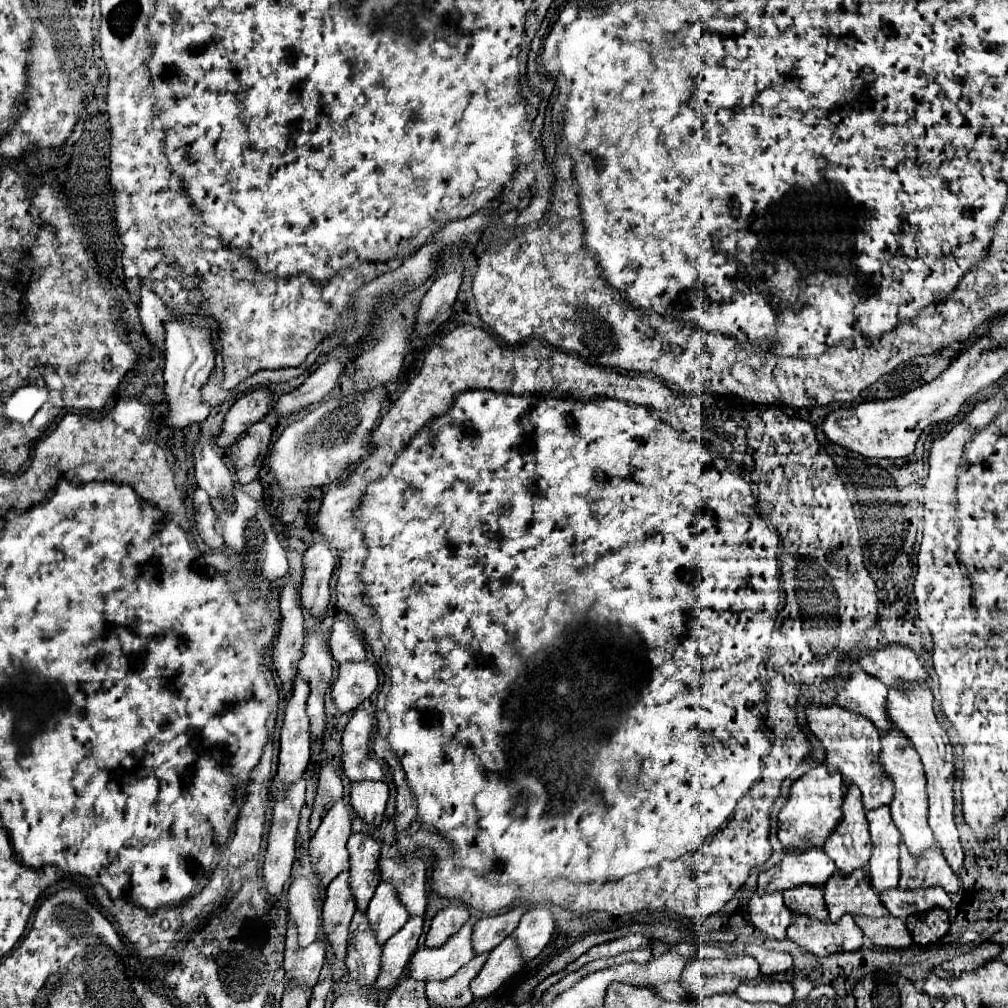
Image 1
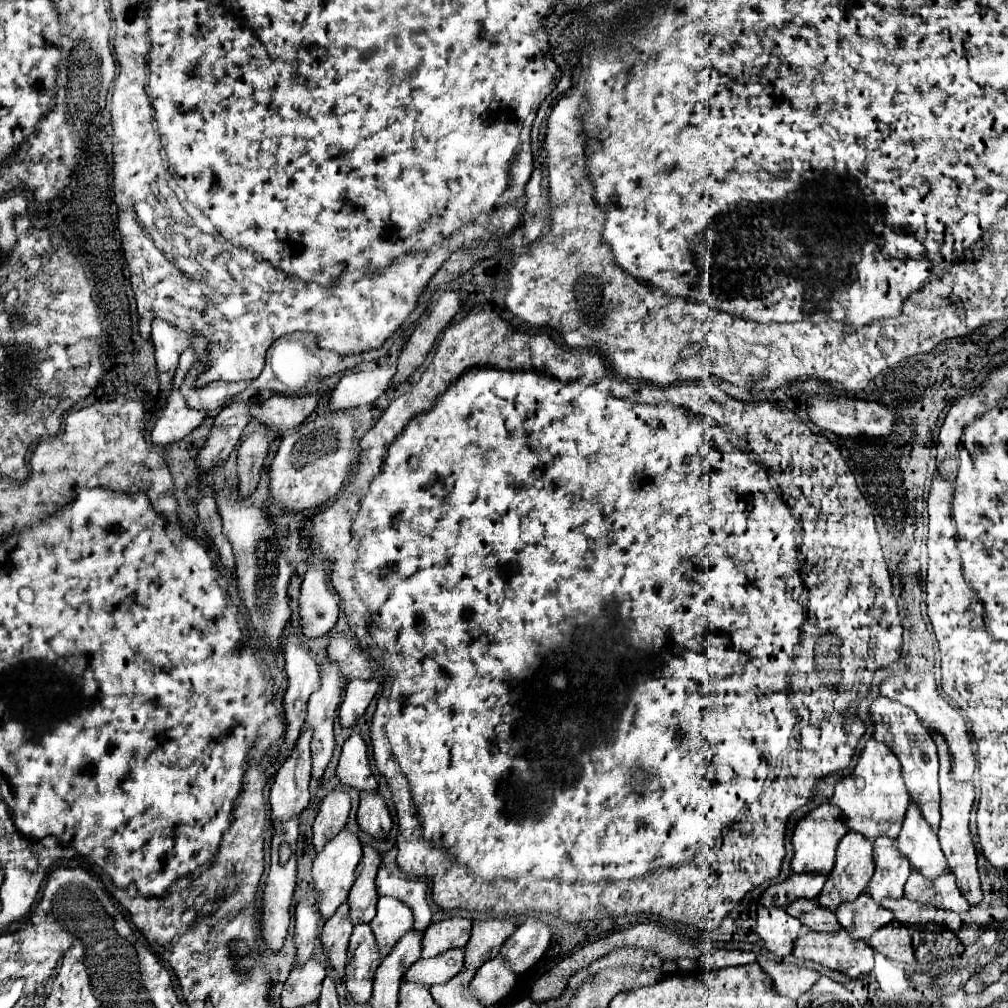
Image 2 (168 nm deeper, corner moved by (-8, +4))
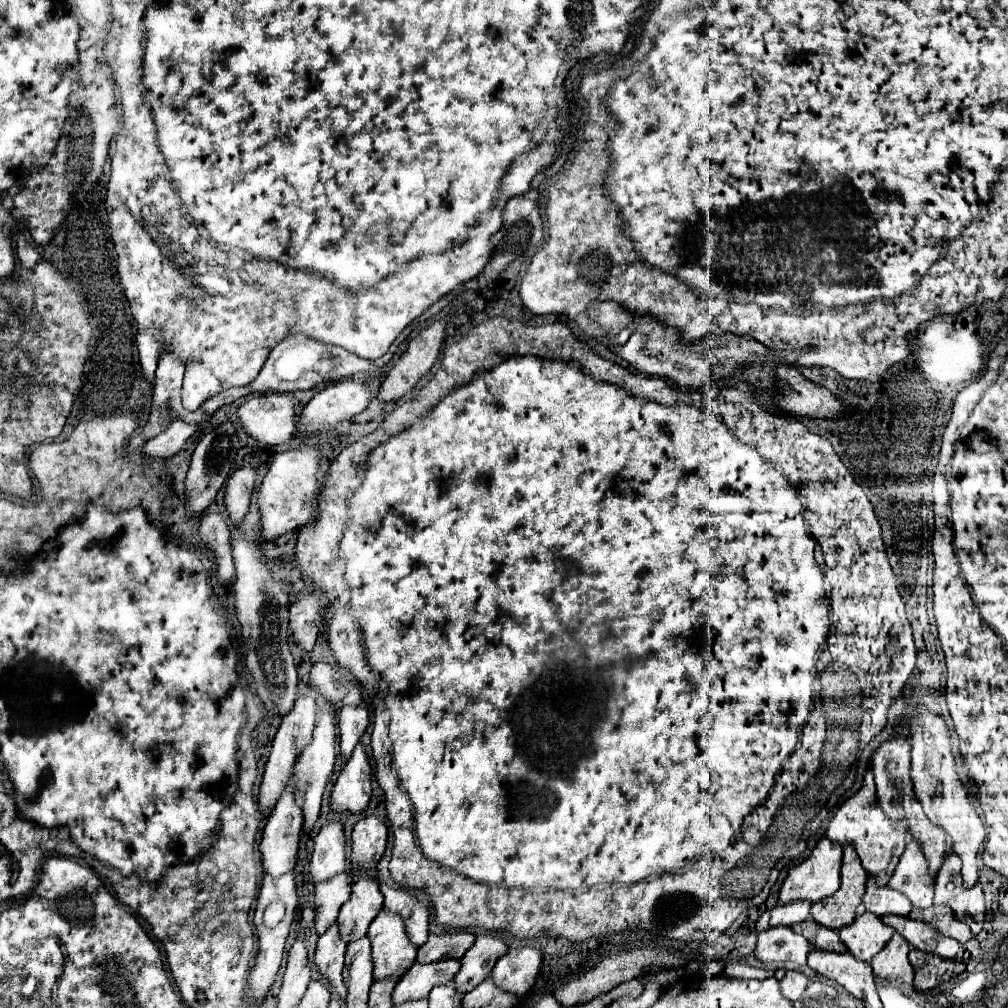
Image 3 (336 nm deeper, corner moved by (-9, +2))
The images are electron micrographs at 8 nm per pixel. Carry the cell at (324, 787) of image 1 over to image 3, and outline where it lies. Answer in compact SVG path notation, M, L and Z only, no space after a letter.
M340 820L320 828L314 840L310 874L314 880L328 880L346 868L346 836Z

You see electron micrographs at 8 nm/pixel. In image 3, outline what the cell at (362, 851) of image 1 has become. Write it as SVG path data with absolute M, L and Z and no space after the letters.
M362 876L352 884L350 900L342 906L338 916L340 934L346 942L358 940L368 932L370 922L382 910L382 900L384 898L374 878Z

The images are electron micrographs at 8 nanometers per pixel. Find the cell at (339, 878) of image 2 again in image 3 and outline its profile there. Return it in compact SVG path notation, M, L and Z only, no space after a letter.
M342 872L326 882L314 882L316 892L316 932L324 934L330 924L336 922L342 904L350 898L350 872Z

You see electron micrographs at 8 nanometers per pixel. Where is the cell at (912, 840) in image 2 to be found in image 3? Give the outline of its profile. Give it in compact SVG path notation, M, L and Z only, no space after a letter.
M918 840L908 842L888 884L890 888L906 894L914 906L932 906L934 876L930 876L930 868L926 868L926 856L922 856L922 846L918 844Z

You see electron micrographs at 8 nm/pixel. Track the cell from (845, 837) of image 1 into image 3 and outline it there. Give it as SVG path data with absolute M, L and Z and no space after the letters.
M854 844L844 846L842 856L842 884L834 896L818 900L812 904L814 922L838 930L852 924L856 918L856 908L862 902L862 892L866 892L866 870L854 852Z

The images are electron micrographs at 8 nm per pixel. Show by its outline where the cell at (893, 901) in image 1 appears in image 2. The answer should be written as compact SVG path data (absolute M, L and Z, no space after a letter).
M885 898L881 902L887 910L895 914L895 920L901 924L907 924L905 928L909 930L919 930L919 932L953 932L957 934L961 930L961 918L953 914L951 910L933 910L931 906L919 904L919 902L909 902L907 898L893 900Z

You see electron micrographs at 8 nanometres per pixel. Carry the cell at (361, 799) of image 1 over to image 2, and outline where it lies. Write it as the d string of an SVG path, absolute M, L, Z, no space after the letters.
M377 792L361 794L361 804L357 810L357 824L365 834L377 840L385 840L389 836L393 820L389 816L385 800Z

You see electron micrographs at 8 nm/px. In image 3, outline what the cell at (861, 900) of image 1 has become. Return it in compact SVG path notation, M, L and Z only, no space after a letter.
M864 912L854 920L854 924L840 928L838 934L856 960L870 962L872 956L878 954L884 948L884 944L890 940L890 936L894 934L894 928L882 924L878 916Z

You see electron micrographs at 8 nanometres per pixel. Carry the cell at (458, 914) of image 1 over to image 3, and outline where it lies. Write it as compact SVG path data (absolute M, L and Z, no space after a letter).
M452 930L446 934L428 934L428 940L424 946L418 948L416 962L418 964L432 964L444 958L456 958L460 960L464 952L474 944L476 936L466 930Z

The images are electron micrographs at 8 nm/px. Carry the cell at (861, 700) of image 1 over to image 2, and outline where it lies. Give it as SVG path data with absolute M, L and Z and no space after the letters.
M877 698L871 704L871 720L875 724L875 734L873 738L877 742L883 742L891 748L891 752L899 758L901 762L901 774L907 786L907 792L911 796L911 802L919 806L919 810L923 812L925 820L929 822L929 826L933 828L933 832L939 830L939 820L941 820L941 812L939 812L939 758L937 758L937 746L933 742L933 738L927 734L927 730L921 726L921 720L917 718L917 714L913 714L913 710L889 700L889 698Z

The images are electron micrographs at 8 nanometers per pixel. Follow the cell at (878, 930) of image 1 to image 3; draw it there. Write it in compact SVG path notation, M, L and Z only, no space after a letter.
M896 932L890 938L890 944L886 944L886 948L882 948L882 952L878 952L878 956L874 956L874 960L870 962L876 978L912 984L914 968L908 960L908 952L910 944L906 944L906 940L902 940L902 936L898 936Z

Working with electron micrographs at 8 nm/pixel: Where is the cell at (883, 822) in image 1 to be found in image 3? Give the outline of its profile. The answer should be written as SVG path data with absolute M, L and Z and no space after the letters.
M868 880L866 884L866 896L864 904L868 912L874 912L876 916L884 914L896 914L896 916L908 916L912 910L910 900L902 896L902 892L894 892L892 888L878 888L874 880Z

